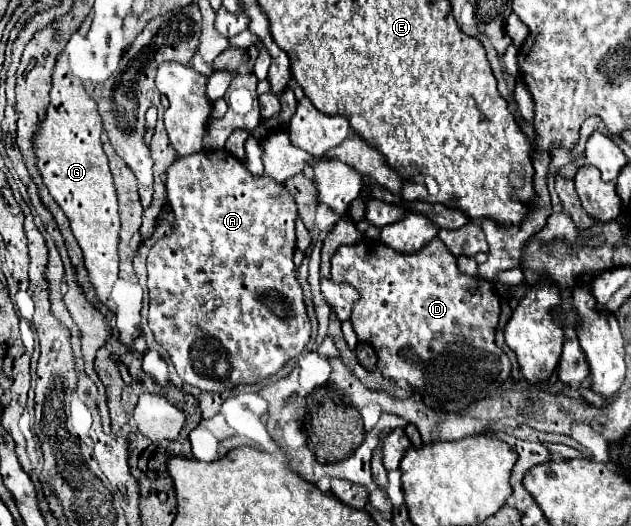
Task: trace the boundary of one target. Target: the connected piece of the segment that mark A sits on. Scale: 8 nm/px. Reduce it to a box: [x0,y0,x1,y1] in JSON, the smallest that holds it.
[147,149,311,391]

